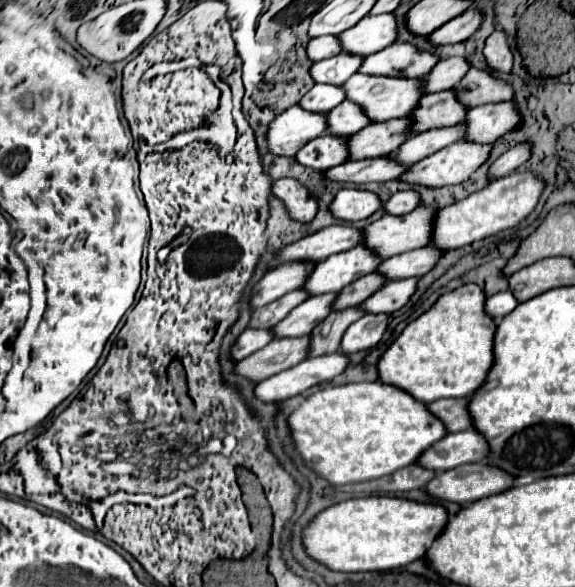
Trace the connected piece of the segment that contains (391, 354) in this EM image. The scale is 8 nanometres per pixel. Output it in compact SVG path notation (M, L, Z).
M463 284L453 292L439 296L439 300L423 312L417 320L409 322L405 330L391 342L391 346L381 354L377 362L379 380L385 384L393 384L401 388L415 400L429 404L439 398L461 398L469 396L479 388L483 376L487 376L487 368L491 368L491 338L495 334L495 322L483 312L485 294L477 284Z

